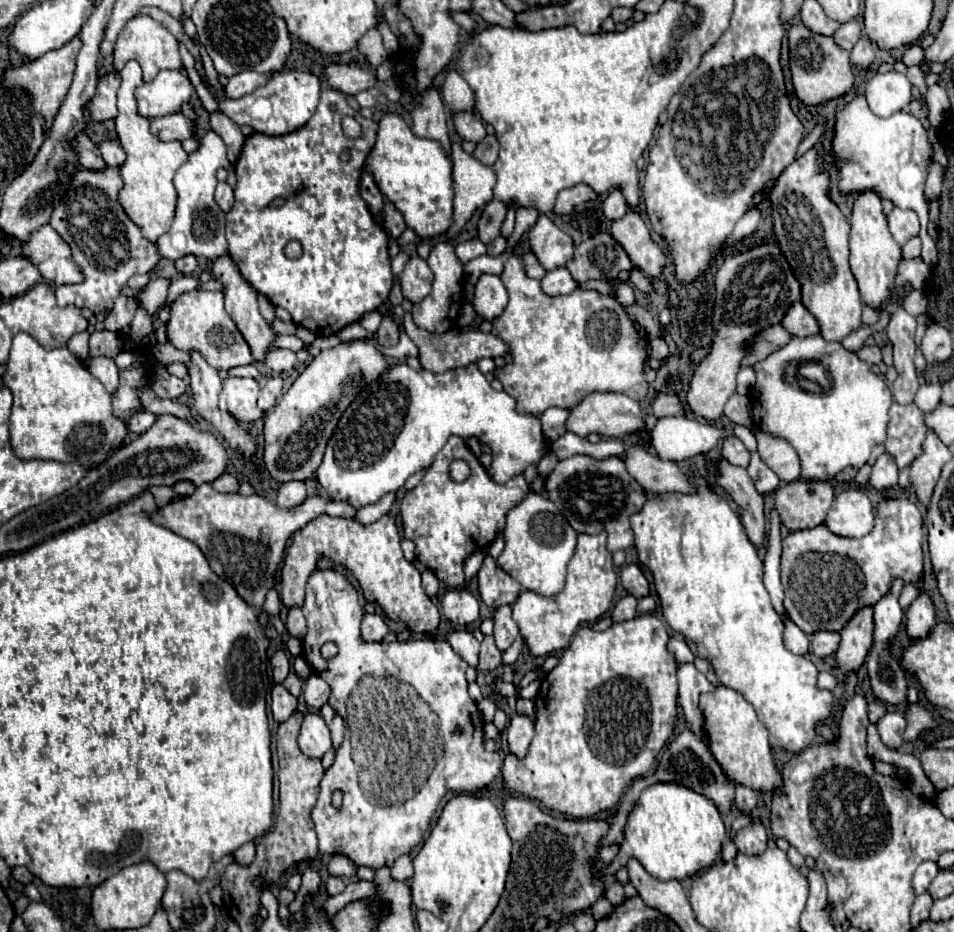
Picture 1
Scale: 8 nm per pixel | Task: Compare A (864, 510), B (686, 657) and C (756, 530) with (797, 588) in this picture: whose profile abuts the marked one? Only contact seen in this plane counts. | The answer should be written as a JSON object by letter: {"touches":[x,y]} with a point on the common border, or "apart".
{"A":{"touches":[852,538]},"B":"apart","C":"apart"}

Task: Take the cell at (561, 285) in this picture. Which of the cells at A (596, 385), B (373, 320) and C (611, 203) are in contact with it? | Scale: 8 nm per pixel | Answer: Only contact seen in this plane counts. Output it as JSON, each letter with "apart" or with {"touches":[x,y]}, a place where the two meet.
{"A":{"touches":[550,295]},"B":"apart","C":"apart"}

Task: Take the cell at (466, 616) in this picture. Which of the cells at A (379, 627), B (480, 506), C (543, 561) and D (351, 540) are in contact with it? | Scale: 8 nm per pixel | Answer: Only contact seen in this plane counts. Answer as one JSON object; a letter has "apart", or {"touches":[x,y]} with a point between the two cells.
{"A":"apart","B":{"touches":[455,587]},"C":"apart","D":{"touches":[440,610]}}

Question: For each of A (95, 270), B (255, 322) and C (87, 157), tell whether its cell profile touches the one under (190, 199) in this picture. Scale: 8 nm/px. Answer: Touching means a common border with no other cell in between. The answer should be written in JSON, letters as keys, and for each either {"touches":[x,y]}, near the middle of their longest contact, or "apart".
{"A":{"touches":[157,250]},"B":{"touches":[218,257]},"C":"apart"}

